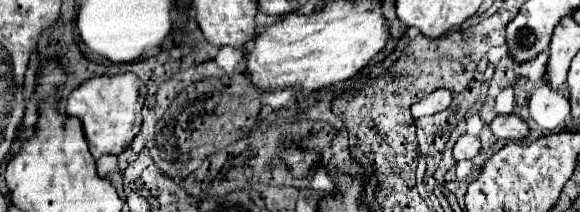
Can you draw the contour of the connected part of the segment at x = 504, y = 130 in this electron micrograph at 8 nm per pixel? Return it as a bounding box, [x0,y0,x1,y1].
[489,115,529,141]

